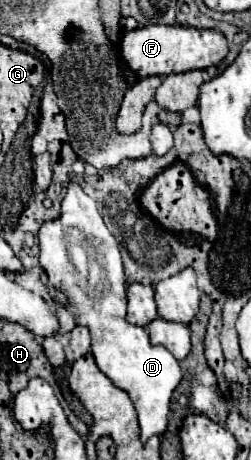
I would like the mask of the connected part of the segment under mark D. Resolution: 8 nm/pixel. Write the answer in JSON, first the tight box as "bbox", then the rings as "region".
{"bbox":[39,182,183,442],"region":[[[69,182],[59,218],[41,224],[39,246],[39,262],[45,268],[49,282],[67,296],[77,324],[87,326],[91,332],[91,354],[99,370],[117,388],[125,390],[135,404],[141,440],[147,442],[155,434],[161,436],[167,430],[171,394],[183,374],[177,358],[167,348],[149,344],[147,330],[125,320],[127,282],[117,242],[107,230],[97,202],[89,198],[79,184]]]}

